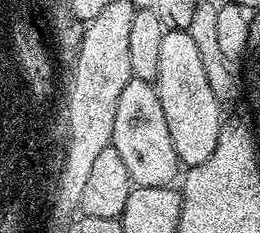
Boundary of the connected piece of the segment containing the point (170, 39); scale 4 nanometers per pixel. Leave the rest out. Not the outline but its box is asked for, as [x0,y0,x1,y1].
[155,30,223,167]

